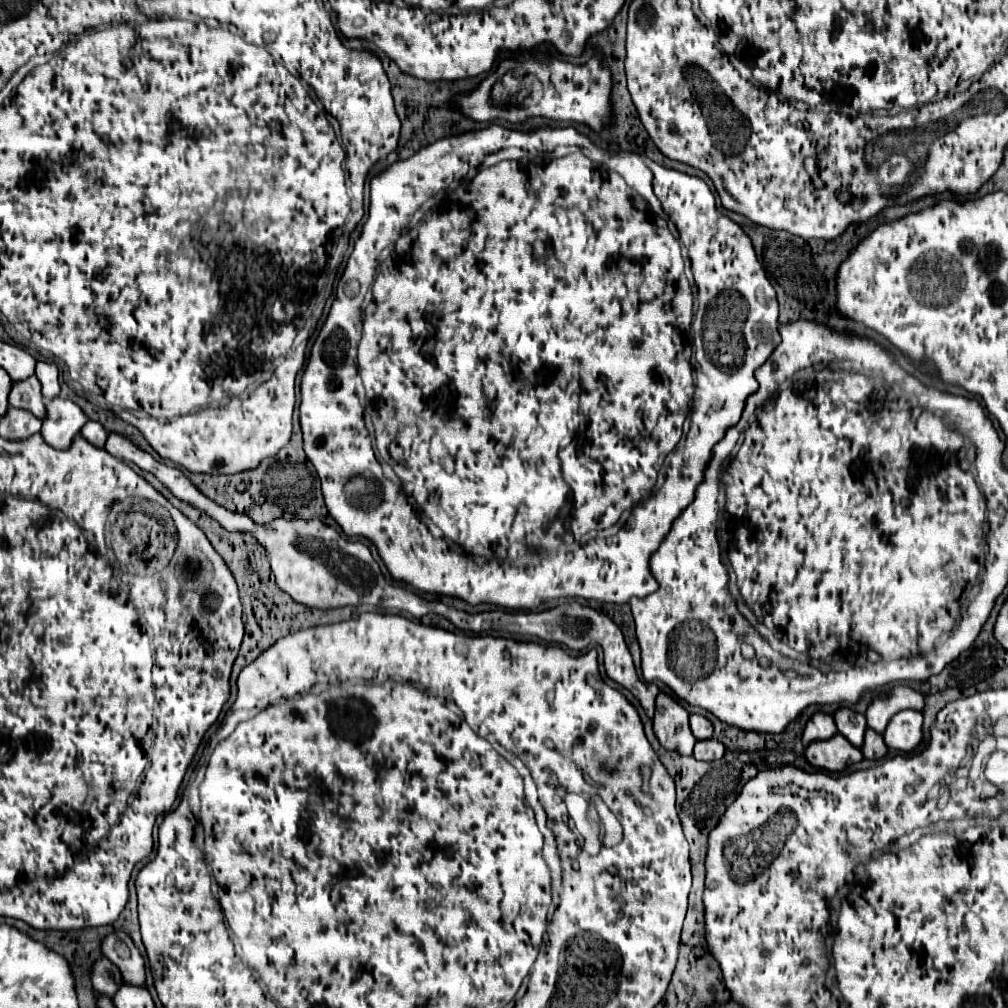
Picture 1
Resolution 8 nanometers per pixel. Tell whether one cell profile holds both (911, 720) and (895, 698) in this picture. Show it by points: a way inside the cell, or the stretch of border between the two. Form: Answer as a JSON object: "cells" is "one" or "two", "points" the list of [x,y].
{"cells":"two","points":[[883,735],[895,714],[901,713],[903,710],[918,710],[922,712]]}

